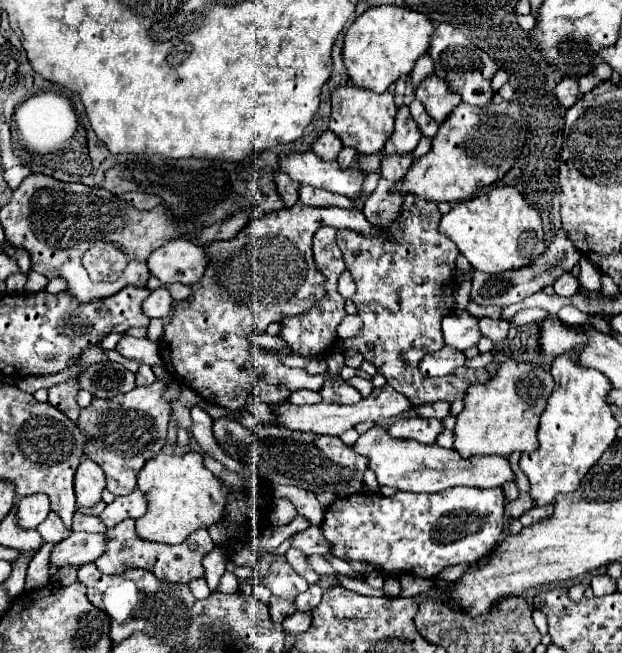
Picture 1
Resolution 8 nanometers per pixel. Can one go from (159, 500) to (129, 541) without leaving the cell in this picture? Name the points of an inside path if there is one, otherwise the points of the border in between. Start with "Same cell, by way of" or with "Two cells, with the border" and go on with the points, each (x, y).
Two cells, with the border (135, 520), (136, 533), (140, 536), (140, 539), (165, 543), (166, 545), (180, 544), (186, 541), (198, 529), (207, 529)

